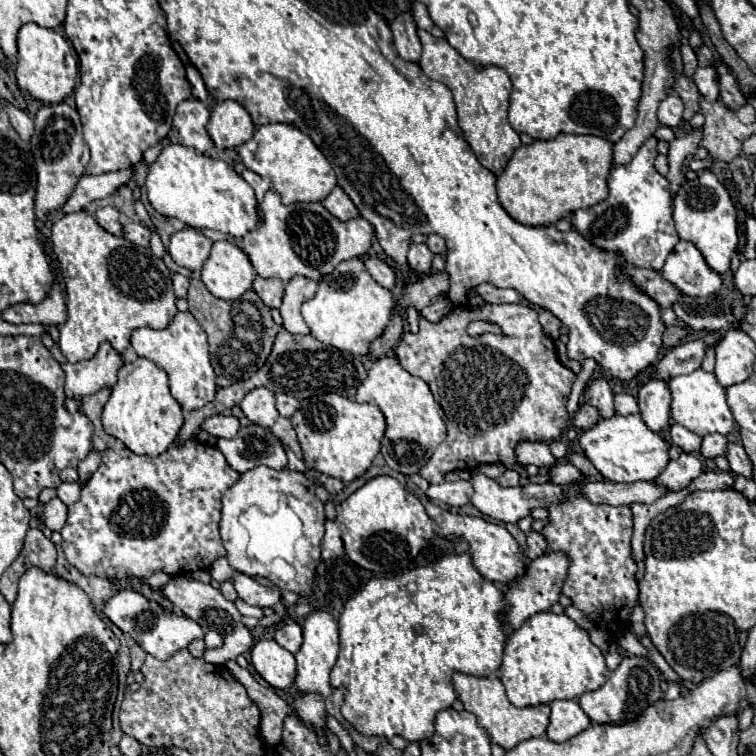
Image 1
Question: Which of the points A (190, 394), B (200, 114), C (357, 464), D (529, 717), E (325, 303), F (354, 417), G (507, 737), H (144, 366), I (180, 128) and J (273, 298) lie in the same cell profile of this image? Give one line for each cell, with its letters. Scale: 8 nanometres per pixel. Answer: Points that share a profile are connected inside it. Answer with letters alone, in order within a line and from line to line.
A
B I
C F
D G
E
H
J

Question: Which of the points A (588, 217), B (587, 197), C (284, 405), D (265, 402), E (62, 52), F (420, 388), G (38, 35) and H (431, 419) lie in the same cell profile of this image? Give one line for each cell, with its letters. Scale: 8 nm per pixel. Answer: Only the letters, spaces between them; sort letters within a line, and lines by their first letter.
A
B
C
D
E G
F H

